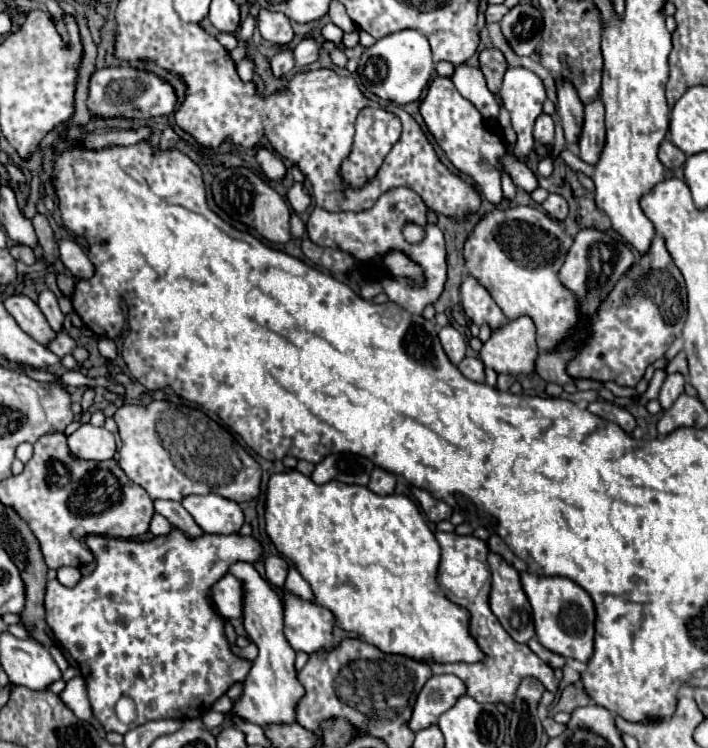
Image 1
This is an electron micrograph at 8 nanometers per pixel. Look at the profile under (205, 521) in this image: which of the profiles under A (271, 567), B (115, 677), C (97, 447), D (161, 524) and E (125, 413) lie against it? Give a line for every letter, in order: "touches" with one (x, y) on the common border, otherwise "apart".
A: apart
B: touches (220, 534)
C: apart
D: apart
E: touches (215, 493)

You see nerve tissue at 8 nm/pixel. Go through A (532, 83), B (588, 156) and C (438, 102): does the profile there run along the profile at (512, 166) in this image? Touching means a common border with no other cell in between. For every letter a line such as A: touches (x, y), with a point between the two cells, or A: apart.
A: touches (517, 158)
B: apart
C: touches (501, 163)

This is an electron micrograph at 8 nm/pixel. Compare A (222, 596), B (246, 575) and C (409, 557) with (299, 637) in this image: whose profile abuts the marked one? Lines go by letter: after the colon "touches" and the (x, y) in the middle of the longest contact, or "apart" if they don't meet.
A: apart
B: touches (284, 633)
C: touches (335, 620)

